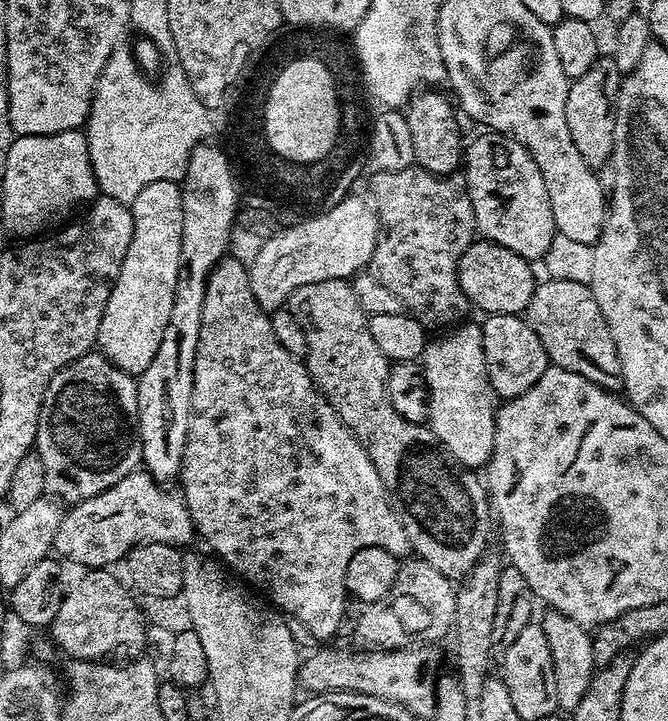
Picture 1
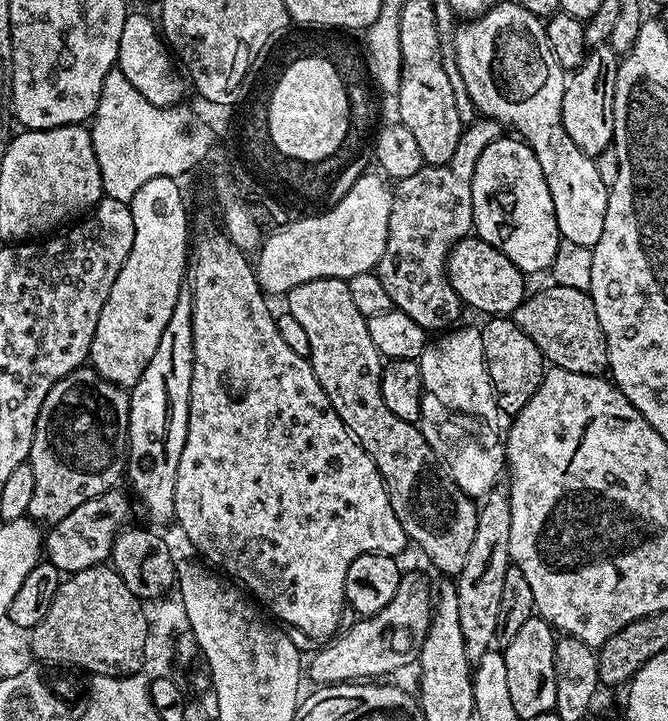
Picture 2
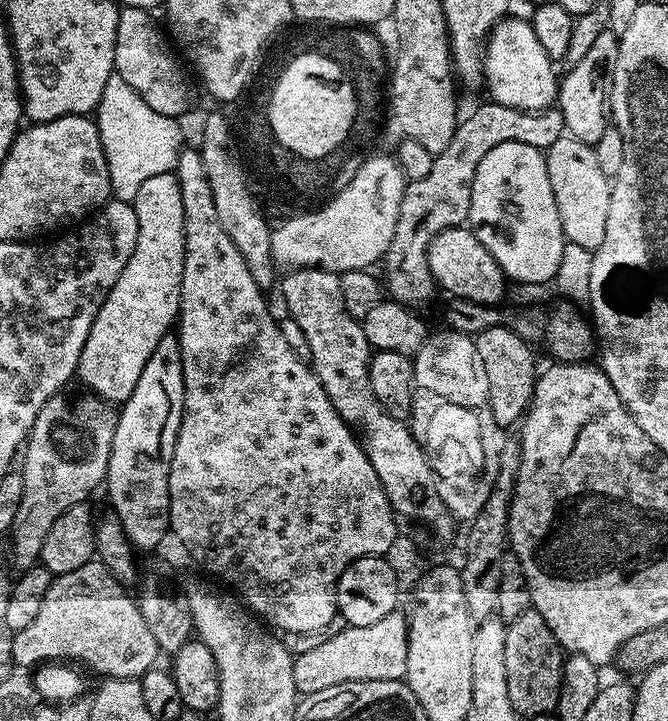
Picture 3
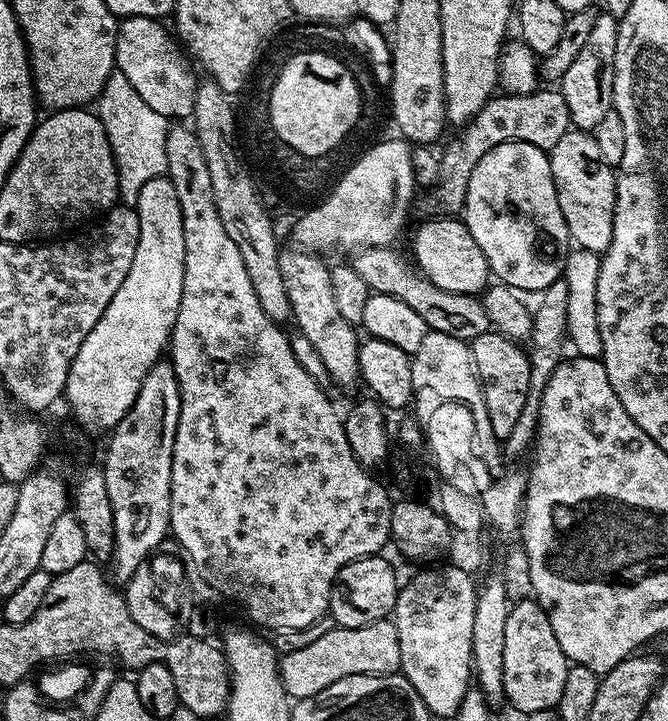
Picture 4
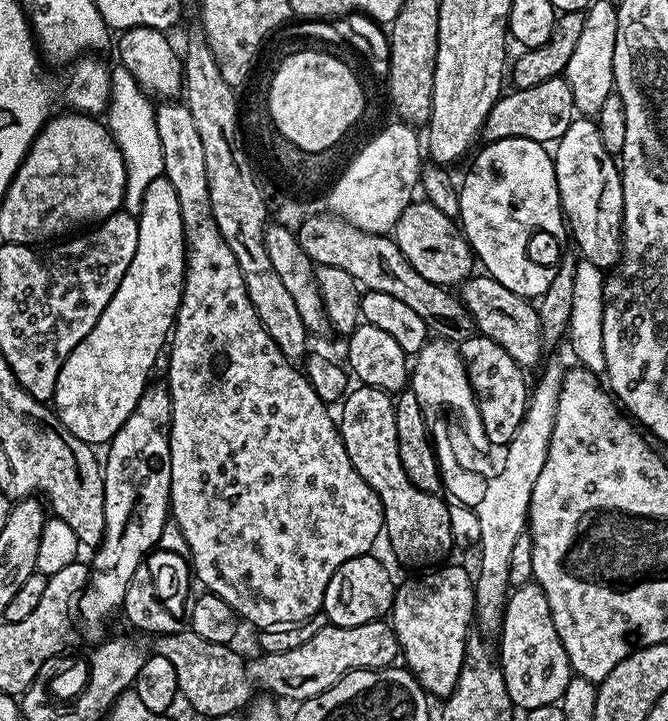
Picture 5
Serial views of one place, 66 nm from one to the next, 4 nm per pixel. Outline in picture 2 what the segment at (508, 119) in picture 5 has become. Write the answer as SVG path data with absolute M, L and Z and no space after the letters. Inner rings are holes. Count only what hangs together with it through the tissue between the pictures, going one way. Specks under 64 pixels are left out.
M476 118L473 124L469 123L461 132L458 138L458 150L454 150L454 158L450 158L448 164L424 164L423 168L418 170L416 174L412 174L408 178L402 178L395 181L392 188L392 209L390 210L390 222L388 223L388 241L386 242L386 250L382 254L382 258L377 262L374 269L377 276L380 277L382 286L386 290L386 294L390 294L390 302L393 309L397 313L409 316L418 327L431 330L431 328L438 328L436 330L448 330L456 323L455 320L460 316L460 308L462 309L462 301L460 295L456 293L454 289L448 284L448 277L446 275L446 263L448 261L448 254L451 251L453 245L459 240L463 240L465 236L469 235L473 231L474 225L472 219L474 218L474 190L472 189L472 183L474 182L474 166L478 166L478 158L482 158L482 150L486 150L486 146L490 146L490 142L501 139L502 125L496 120L490 120L487 118Z

